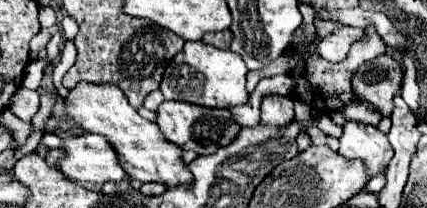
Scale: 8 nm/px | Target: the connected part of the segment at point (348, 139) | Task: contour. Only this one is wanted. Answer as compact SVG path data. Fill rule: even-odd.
M360 122L344 124L344 134L340 138L338 152L350 160L362 160L366 164L366 174L370 174L370 178L376 174L384 174L392 158L386 134L382 134L374 126L366 126Z

